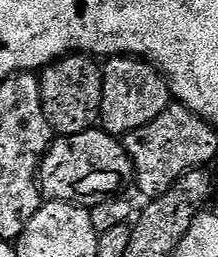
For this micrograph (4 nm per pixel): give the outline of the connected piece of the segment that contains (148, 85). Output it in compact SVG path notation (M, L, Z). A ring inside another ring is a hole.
M111 57L101 70L101 94L97 104L97 119L100 119L102 130L116 137L126 137L139 127L153 121L172 102L173 96L167 89L162 75L150 63L138 57Z

